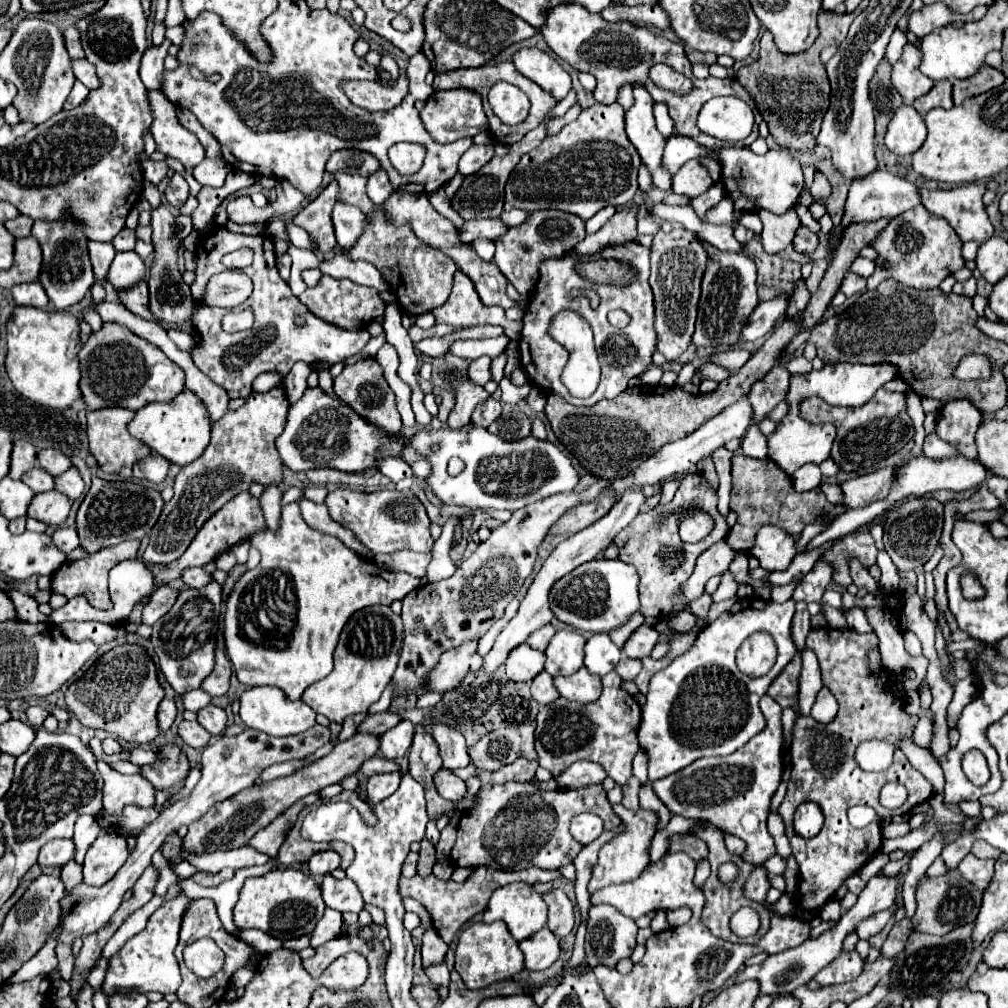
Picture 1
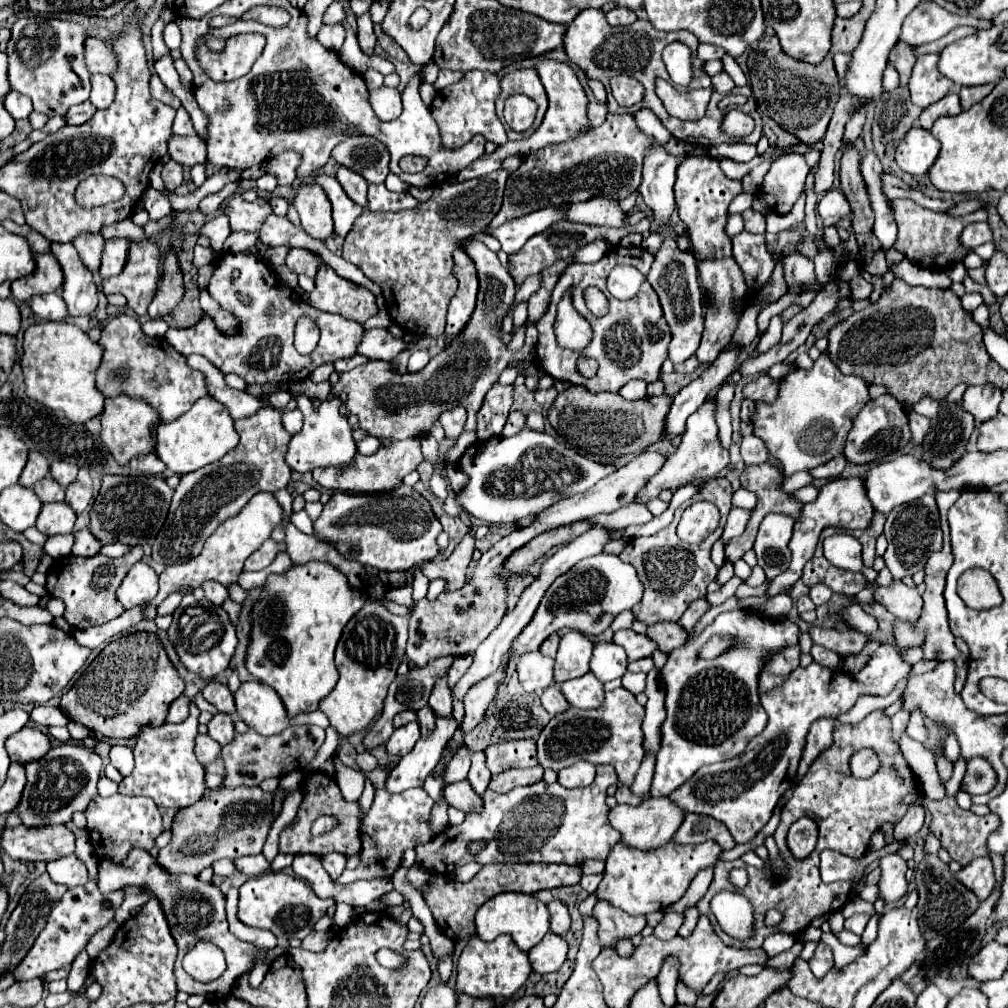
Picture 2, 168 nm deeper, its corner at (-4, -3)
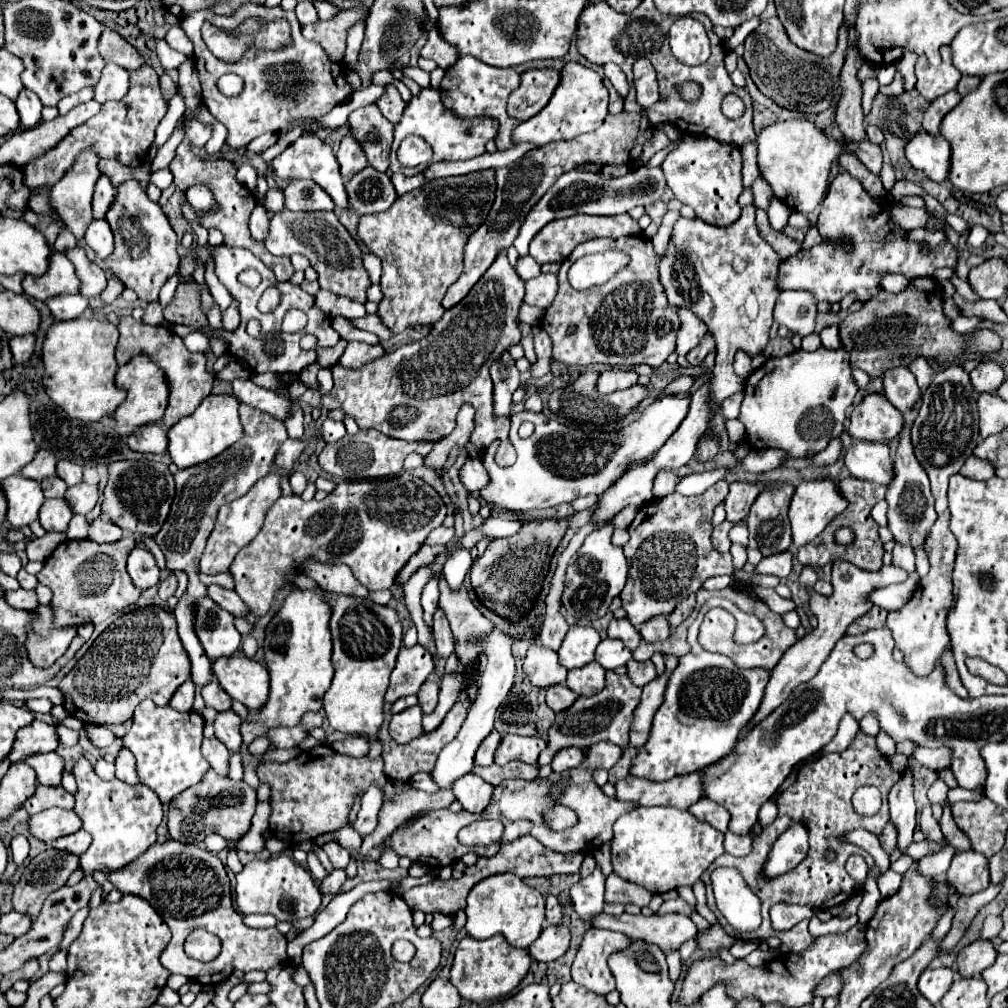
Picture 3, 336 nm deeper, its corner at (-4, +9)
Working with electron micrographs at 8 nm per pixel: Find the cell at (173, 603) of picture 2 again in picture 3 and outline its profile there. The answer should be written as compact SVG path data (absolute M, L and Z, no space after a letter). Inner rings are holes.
M170 575L170 577L166 577L166 579L160 583L160 589L158 589L158 595L160 595L160 599L162 599L162 601L166 601L168 597L172 597L172 595L174 595L174 591L176 591L176 587L178 587L176 575Z

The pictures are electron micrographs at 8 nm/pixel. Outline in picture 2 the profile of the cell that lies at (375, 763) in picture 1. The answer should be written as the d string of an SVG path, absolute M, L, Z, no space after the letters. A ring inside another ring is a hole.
M368 751L360 753L360 755L356 757L356 763L358 763L358 767L360 767L364 773L370 773L370 771L378 769L378 759L376 759L372 753L368 753Z

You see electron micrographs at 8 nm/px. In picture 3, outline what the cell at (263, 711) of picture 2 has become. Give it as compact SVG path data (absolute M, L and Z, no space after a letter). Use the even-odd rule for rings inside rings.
M220 657L214 661L212 671L220 687L236 701L244 703L250 711L258 711L268 701L270 679L266 667L250 657Z

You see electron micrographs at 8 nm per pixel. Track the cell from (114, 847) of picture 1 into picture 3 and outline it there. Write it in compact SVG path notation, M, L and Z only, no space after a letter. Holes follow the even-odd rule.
M168 839L166 843L154 843L144 855L140 855L140 859L134 859L124 869L108 873L108 879L124 895L138 895L146 899L172 929L172 941L160 955L160 963L170 973L182 973L202 985L218 985L236 969L244 973L268 971L288 961L286 937L276 927L252 929L244 925L242 915L232 907L230 883L222 861L202 845L180 843L174 839ZM192 929L206 929L220 937L224 945L222 961L202 963L184 953L184 939Z

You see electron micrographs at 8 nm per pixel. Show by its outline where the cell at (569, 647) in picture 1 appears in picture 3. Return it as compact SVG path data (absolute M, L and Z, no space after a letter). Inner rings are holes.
M572 625L562 647L558 649L560 665L564 665L566 669L584 667L586 663L594 661L594 651L598 643L600 643L600 635L596 629Z

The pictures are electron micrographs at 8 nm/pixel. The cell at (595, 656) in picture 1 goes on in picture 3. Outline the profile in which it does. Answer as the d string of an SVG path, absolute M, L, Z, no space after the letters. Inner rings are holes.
M604 639L596 649L596 659L606 669L622 667L630 661L630 657L632 657L630 649L626 649L624 643L620 643L618 639Z

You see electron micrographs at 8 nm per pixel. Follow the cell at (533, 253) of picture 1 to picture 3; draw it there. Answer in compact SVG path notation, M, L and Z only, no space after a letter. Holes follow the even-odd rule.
M576 213L572 217L560 219L560 221L552 221L544 227L544 231L540 231L540 235L536 235L530 243L530 257L534 257L540 265L542 263L562 263L578 243L584 243L588 239L596 239L596 237L628 237L628 235L638 235L640 227L638 223L622 213L622 215L612 215L612 217L596 217L596 215L588 215L584 213Z

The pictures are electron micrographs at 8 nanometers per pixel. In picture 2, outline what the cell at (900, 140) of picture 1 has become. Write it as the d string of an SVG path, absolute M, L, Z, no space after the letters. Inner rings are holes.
M914 125L898 143L896 163L906 173L926 175L938 151L940 151L940 143L930 135L930 131Z

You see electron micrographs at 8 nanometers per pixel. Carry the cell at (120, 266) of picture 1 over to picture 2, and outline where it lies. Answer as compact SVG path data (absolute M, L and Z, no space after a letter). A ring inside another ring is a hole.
M112 239L112 241L106 241L106 249L104 249L104 259L102 259L102 267L100 267L100 277L106 279L110 275L116 275L124 263L126 263L126 257L128 257L128 251L130 251L130 245L128 241L122 241L122 239Z

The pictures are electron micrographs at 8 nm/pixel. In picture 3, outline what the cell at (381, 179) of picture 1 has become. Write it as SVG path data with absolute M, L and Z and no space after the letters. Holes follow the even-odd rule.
M370 165L358 171L356 175L352 175L350 179L344 177L344 185L346 185L350 207L356 209L360 215L382 213L398 197L390 177L386 173L376 171Z

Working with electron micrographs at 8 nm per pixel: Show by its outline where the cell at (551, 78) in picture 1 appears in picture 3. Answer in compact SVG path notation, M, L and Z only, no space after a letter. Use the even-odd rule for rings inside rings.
M568 63L562 69L562 81L554 91L550 103L532 119L520 123L514 131L516 143L532 141L538 145L548 145L552 141L574 139L582 133L598 129L608 115L608 91L600 79L600 75L592 69L586 69L580 63Z

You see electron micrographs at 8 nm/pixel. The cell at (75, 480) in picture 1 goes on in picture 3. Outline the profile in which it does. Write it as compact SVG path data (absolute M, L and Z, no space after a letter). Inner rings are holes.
M78 483L74 487L68 487L66 501L70 503L74 513L86 515L98 503L98 487L96 485L88 485L88 483Z

